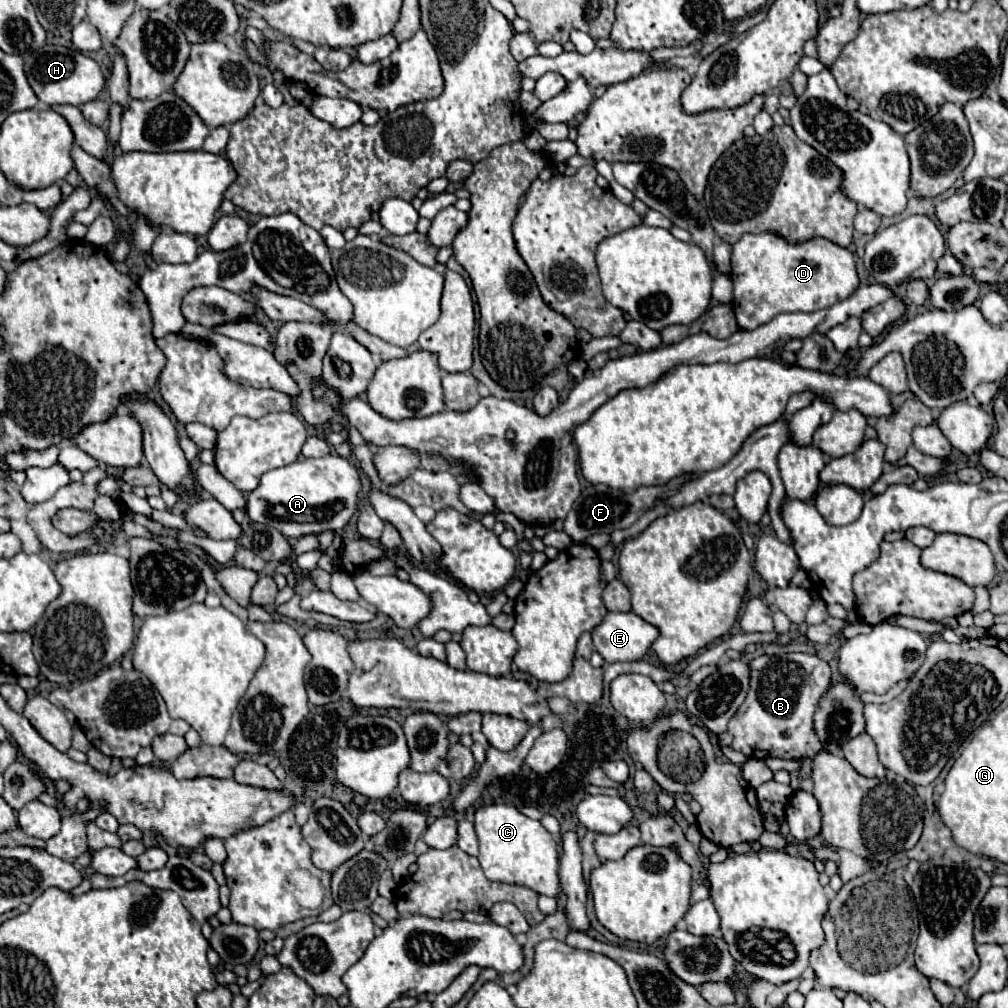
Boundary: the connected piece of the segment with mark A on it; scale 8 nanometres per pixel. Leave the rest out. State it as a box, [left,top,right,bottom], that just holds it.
[245,452,361,538]

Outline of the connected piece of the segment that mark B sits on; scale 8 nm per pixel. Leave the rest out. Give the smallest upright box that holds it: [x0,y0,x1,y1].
[727,654,831,760]

